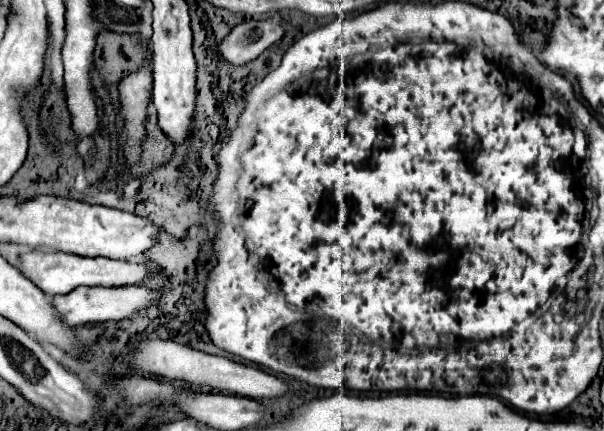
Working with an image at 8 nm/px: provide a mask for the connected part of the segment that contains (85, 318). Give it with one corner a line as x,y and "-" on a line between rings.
80,286
64,296
54,296
52,306
56,308
60,320
66,326
80,326
80,324
94,324
94,322
108,322
108,320
124,320
124,318
130,318
134,312
144,310
158,300
160,300
160,292
150,290
146,286
118,286
118,288

